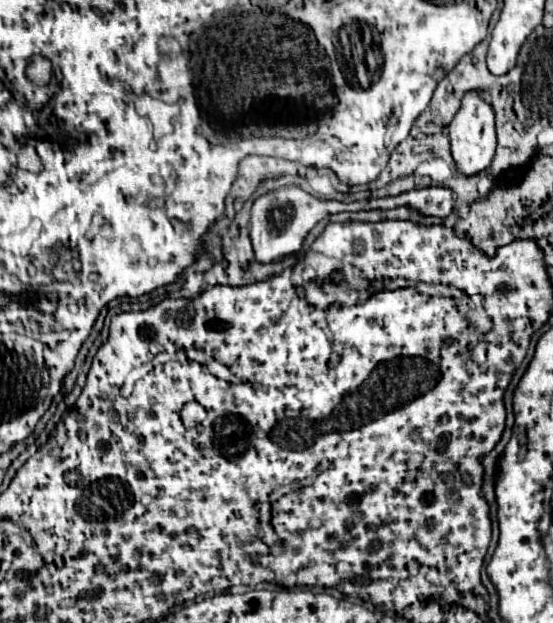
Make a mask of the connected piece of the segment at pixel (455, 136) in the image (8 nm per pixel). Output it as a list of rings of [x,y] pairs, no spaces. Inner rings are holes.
[[[467,91],[463,95],[461,107],[449,125],[449,137],[451,137],[451,153],[453,153],[453,159],[461,173],[475,175],[489,167],[489,163],[495,155],[495,145],[497,145],[495,113],[479,91]]]

